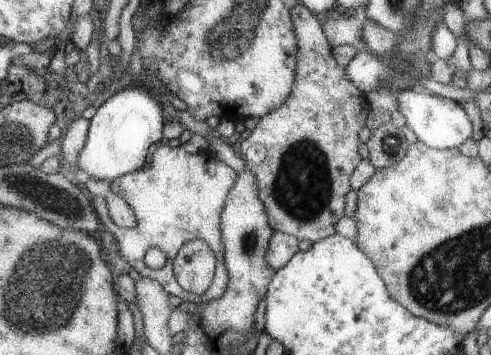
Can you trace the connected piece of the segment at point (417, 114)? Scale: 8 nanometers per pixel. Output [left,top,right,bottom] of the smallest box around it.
[393,88,472,149]

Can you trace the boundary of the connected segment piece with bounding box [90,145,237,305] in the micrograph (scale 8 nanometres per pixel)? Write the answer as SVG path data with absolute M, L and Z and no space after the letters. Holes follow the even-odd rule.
M159 145L154 150L149 165L110 182L110 192L124 200L133 211L135 223L131 228L119 228L109 220L103 197L91 195L90 199L98 221L103 224L105 231L111 232L119 255L130 268L134 268L141 277L158 282L167 294L177 296L182 302L199 305L225 292L228 276L223 262L219 225L224 200L237 178L236 174L236 171L215 158L209 150L192 154L184 151L181 146L171 148L169 145ZM193 239L203 239L216 258L212 281L198 295L181 290L172 273L172 260L179 247ZM150 246L156 246L166 254L165 263L159 269L150 269L143 262L145 250Z

